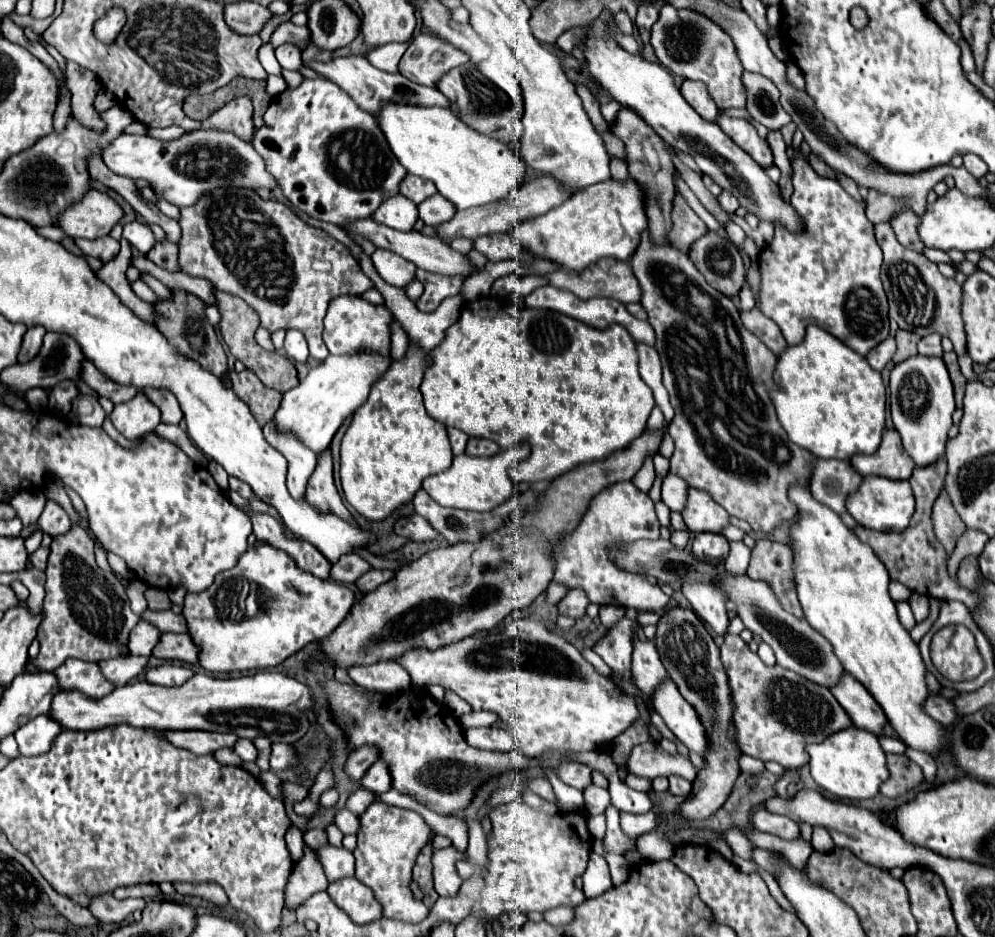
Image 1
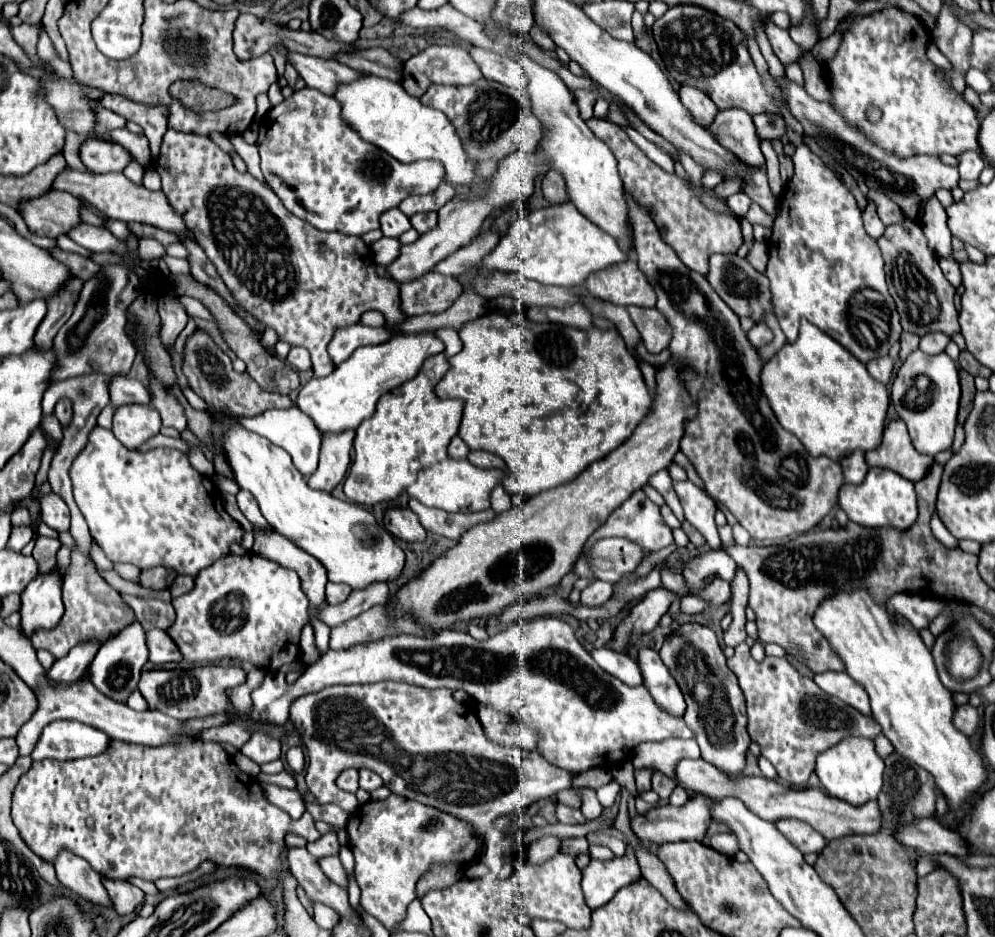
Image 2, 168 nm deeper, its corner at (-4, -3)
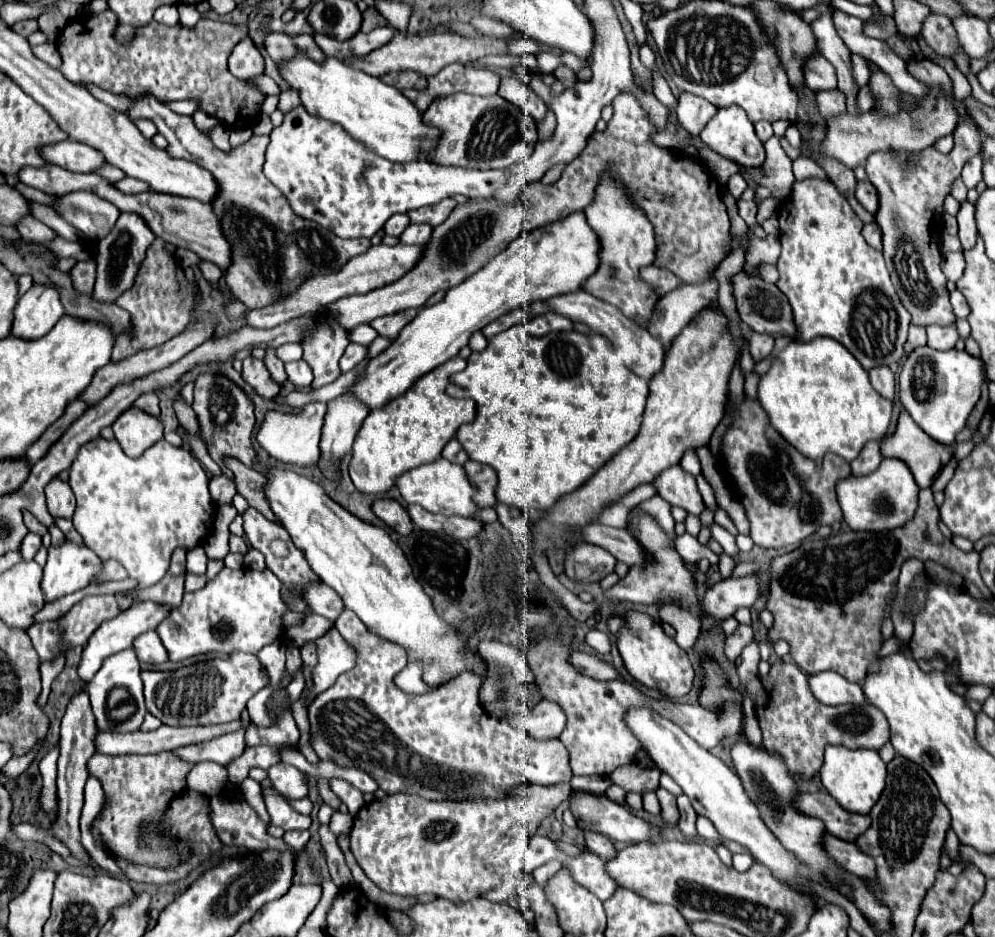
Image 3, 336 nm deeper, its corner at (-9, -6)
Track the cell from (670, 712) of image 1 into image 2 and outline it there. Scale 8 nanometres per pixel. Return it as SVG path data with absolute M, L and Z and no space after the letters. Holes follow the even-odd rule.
M639 648L637 664L641 668L643 684L647 686L651 696L655 696L655 702L661 708L667 708L667 712L671 712L673 716L683 716L685 712L683 694L675 678L671 676L669 668L663 664L659 652L653 648Z

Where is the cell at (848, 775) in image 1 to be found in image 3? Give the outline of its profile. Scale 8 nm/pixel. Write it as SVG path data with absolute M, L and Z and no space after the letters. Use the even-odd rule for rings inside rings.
M826 747L824 765L820 769L822 785L828 789L828 793L848 811L852 813L870 813L876 799L880 797L886 781L886 763L880 759L878 751L872 749L846 749L846 747Z

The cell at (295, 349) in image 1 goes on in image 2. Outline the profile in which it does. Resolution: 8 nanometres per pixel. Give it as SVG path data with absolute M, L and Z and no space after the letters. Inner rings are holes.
M301 346L297 348L291 348L289 356L287 356L287 362L295 368L295 370L309 370L311 368L311 358L309 358L309 352Z

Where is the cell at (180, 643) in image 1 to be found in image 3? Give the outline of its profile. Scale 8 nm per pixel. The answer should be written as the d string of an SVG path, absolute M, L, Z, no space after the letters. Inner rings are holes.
M156 631L142 633L134 641L134 647L136 647L136 655L142 663L160 665L160 663L168 661L168 651L164 651L164 645L160 643L160 637L156 635Z

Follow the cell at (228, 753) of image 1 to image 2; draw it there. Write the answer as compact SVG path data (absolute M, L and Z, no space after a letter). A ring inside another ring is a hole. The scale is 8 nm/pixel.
M241 752L239 754L235 754L235 764L241 768L241 772L245 772L245 774L249 774L249 776L253 776L253 778L257 778L257 774L259 774L259 764L255 764L253 760L249 760L247 756L243 756Z

